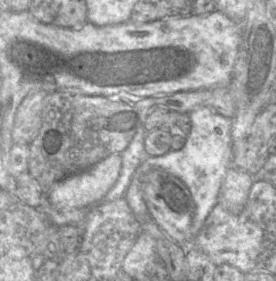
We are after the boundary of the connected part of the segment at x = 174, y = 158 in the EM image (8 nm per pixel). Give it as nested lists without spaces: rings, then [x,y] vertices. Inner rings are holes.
[[[207,107],[196,108],[190,113],[191,130],[186,137],[183,148],[170,150],[161,156],[147,156],[134,172],[131,182],[124,194],[128,205],[141,223],[151,219],[143,199],[141,183],[144,175],[153,168],[161,168],[179,178],[189,189],[195,210],[191,227],[191,240],[201,230],[207,216],[218,203],[218,195],[227,170],[232,163],[232,118],[222,116]]]

